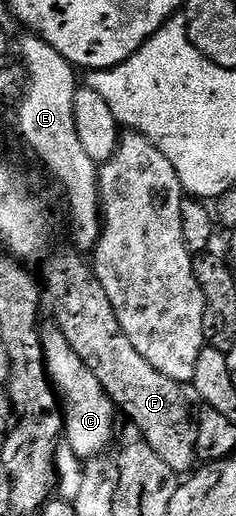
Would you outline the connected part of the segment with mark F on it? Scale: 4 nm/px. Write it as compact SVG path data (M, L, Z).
M54 251L43 264L43 296L48 307L49 304L53 307L53 320L57 323L54 325L95 374L116 407L122 413L125 411L126 418L141 431L143 443L151 446L173 472L192 473L198 463L193 429L195 408L189 405L186 385L167 378L167 374L159 374L159 370L131 346L131 338L123 334L123 326L119 326L119 318L115 318L115 306L111 306L111 298L107 298L107 290L103 290L103 282L99 282L92 263L87 262L80 251L72 251Z

